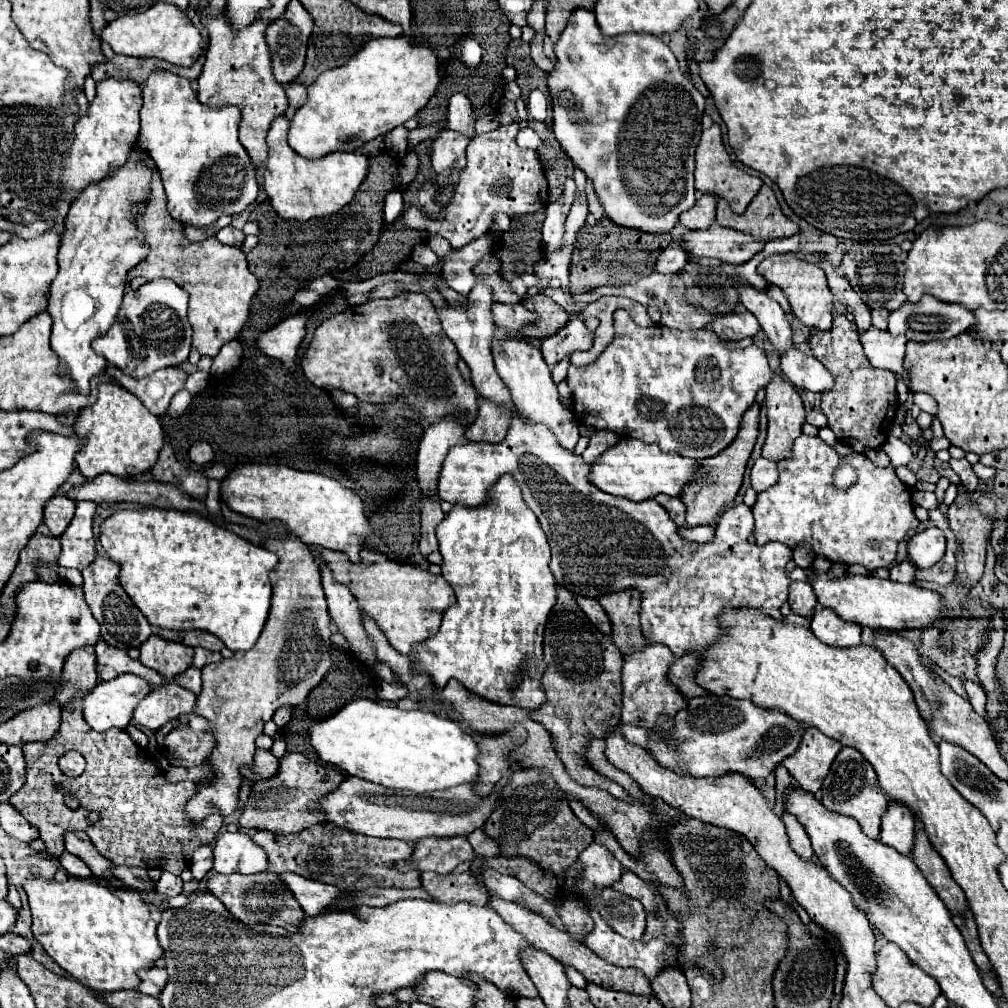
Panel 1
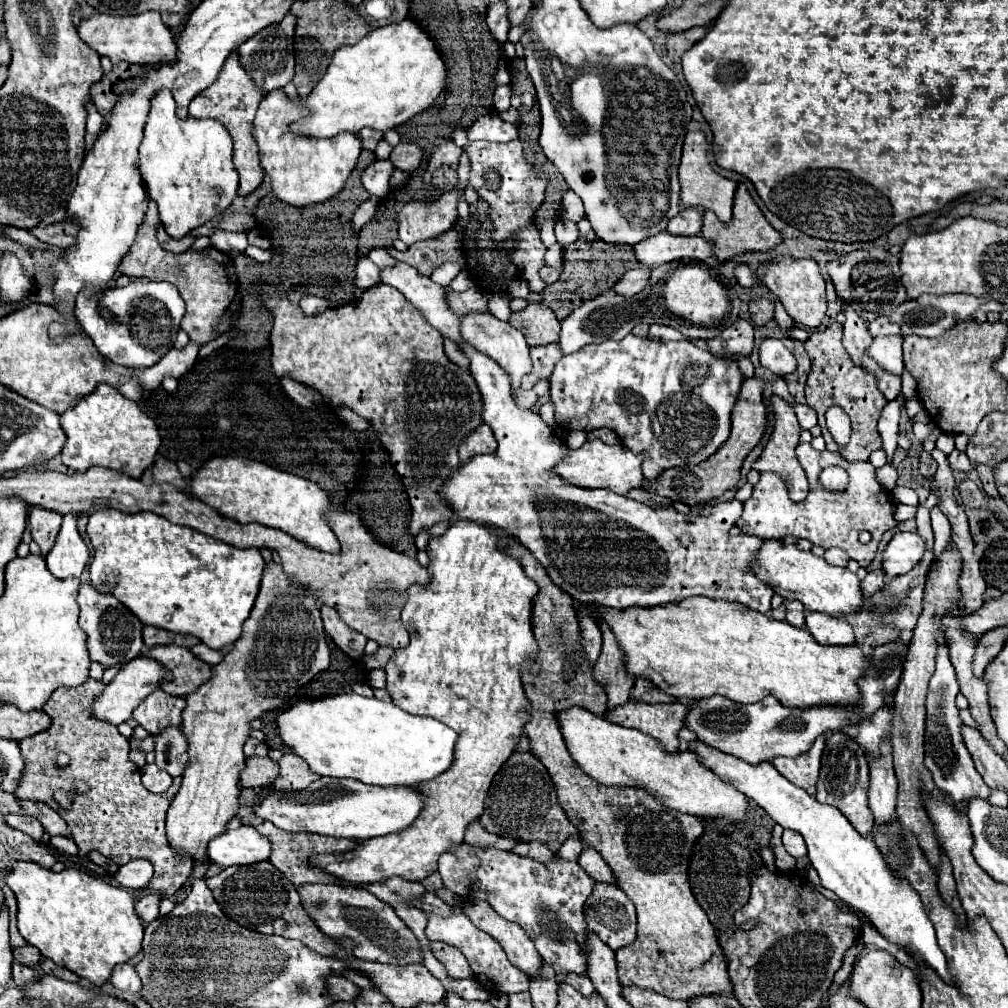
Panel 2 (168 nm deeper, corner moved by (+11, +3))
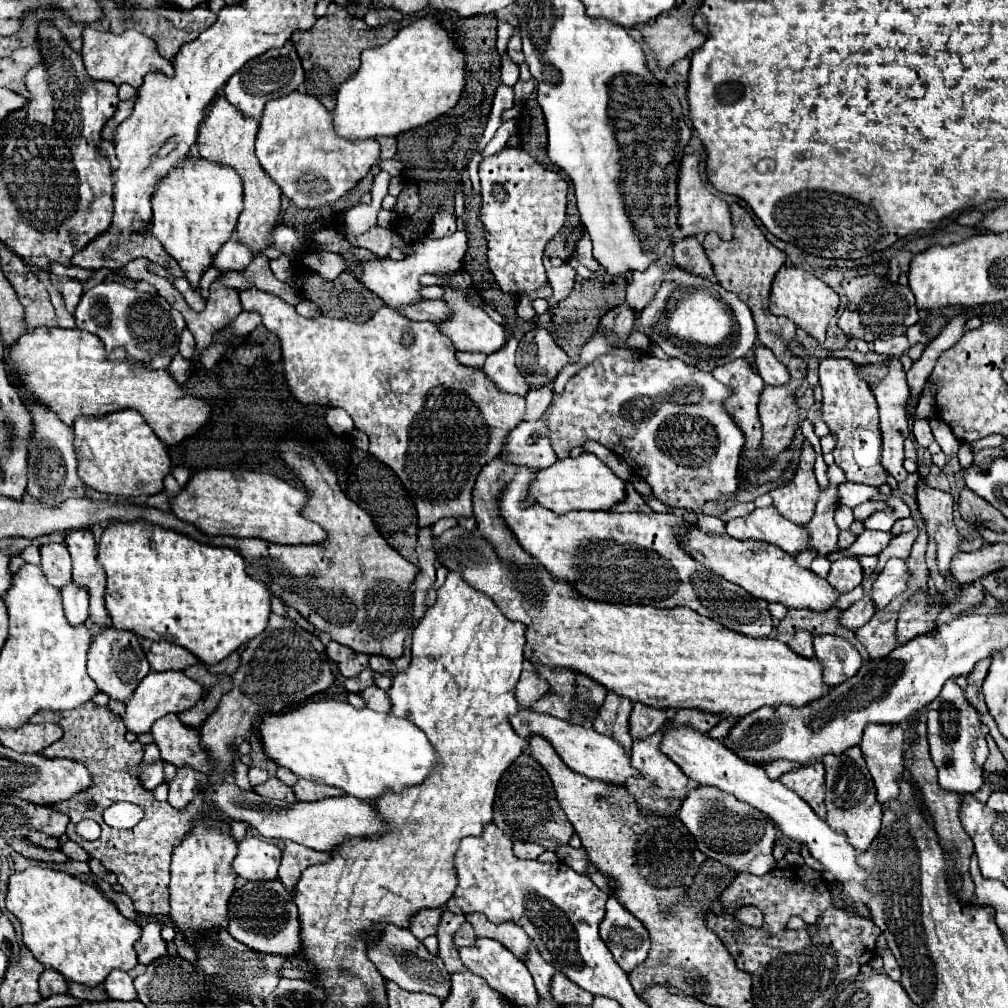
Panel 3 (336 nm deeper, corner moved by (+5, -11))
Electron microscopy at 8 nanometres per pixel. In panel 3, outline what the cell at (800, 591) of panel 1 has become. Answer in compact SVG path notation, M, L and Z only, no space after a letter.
M795 631L787 645L803 657L813 657L813 635L809 631Z

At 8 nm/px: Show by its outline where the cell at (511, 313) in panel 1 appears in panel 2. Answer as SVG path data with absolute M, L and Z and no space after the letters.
M445 287L447 291L447 305L451 307L453 313L457 315L465 315L465 313L487 313L487 295L483 295L481 291L477 291L475 287L463 293L455 293L449 287Z

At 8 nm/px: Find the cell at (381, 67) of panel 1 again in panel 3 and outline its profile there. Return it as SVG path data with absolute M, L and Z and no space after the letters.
M423 17L403 29L385 45L367 49L361 53L361 67L349 75L337 93L337 105L331 111L337 135L347 141L375 139L375 137L397 137L399 133L417 129L437 119L439 115L453 109L465 85L465 61L463 53L451 43L447 33L429 17Z

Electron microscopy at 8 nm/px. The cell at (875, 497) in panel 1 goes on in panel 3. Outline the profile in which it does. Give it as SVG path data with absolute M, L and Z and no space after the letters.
M829 465L827 479L829 479L829 485L819 491L819 501L817 501L817 507L815 507L815 515L813 515L813 519L807 525L795 525L795 523L791 523L787 517L779 515L779 511L775 509L775 505L769 505L769 507L755 509L747 517L731 519L727 523L727 535L735 537L735 539L767 541L771 545L781 547L783 551L787 551L791 555L797 555L803 549L815 549L817 555L823 555L823 557L827 557L833 551L841 551L839 543L837 543L839 527L835 525L835 509L839 505L839 485L845 483L845 473L837 465Z

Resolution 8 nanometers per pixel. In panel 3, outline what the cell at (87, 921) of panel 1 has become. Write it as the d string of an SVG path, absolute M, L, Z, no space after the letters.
M29 867L13 873L5 903L7 911L21 921L23 943L33 957L69 981L97 987L113 969L131 971L137 965L133 945L141 935L141 927L123 917L93 885L73 875L49 867Z

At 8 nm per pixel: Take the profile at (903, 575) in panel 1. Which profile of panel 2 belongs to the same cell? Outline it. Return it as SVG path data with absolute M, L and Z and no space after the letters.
M881 569L879 571L871 571L861 581L861 593L865 593L865 597L871 597L873 593L877 593L881 589L883 583L885 583L885 573Z

